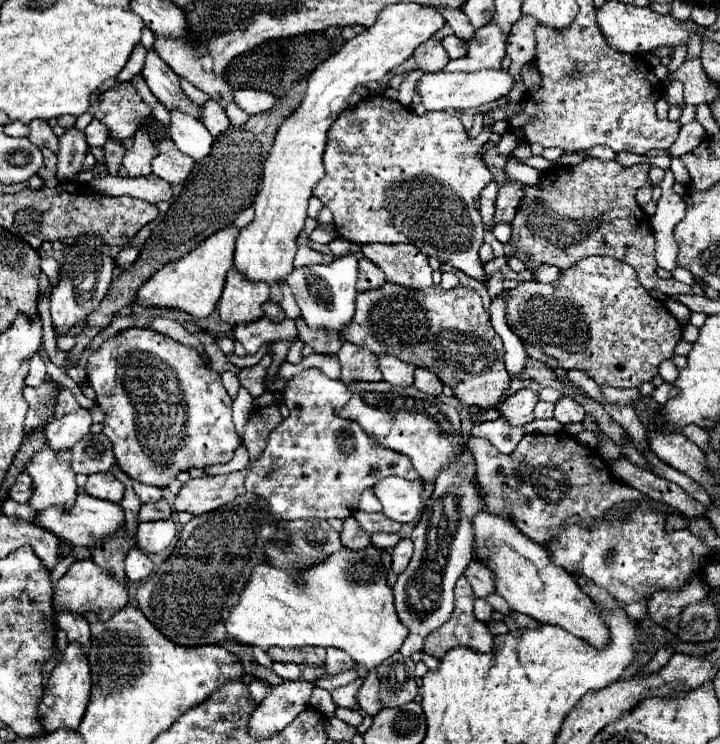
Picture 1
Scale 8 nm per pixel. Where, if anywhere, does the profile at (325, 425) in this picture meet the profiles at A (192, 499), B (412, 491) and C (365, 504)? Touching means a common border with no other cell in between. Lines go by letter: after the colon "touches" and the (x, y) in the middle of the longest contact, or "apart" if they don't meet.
A: touches (244, 479)
B: touches (396, 475)
C: touches (361, 493)

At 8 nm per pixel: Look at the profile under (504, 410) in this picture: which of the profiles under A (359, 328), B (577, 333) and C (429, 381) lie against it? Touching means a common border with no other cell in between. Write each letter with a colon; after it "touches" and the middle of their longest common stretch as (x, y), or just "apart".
A: touches (502, 400)
B: apart
C: apart

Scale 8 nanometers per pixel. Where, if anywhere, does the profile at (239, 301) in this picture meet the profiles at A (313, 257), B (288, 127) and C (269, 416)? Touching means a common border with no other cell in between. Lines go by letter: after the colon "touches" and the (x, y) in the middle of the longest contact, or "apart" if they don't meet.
A: apart
B: touches (249, 279)
C: apart

